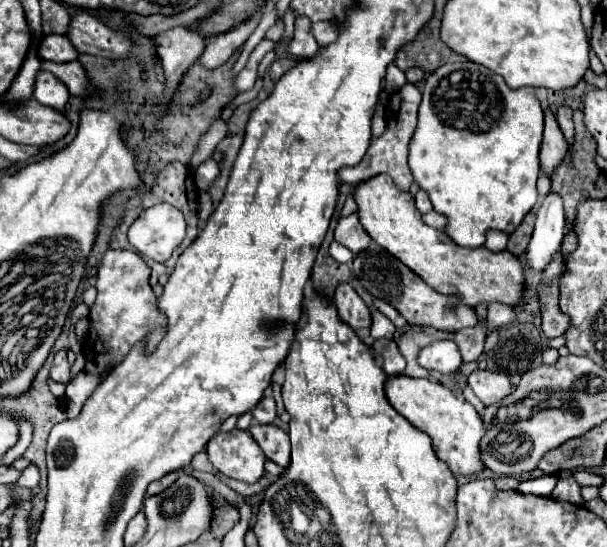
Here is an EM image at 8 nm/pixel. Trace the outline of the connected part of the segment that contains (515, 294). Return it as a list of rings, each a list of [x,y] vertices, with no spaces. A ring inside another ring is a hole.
[[[377,174],[367,182],[361,182],[357,188],[353,188],[353,198],[357,202],[359,222],[363,224],[365,232],[435,290],[443,294],[457,294],[469,306],[477,306],[479,302],[489,304],[495,300],[517,306],[523,298],[525,276],[523,266],[515,256],[511,256],[507,250],[491,252],[485,246],[463,248],[451,242],[443,230],[423,222],[419,210],[415,210],[413,196],[399,192],[389,174]]]

